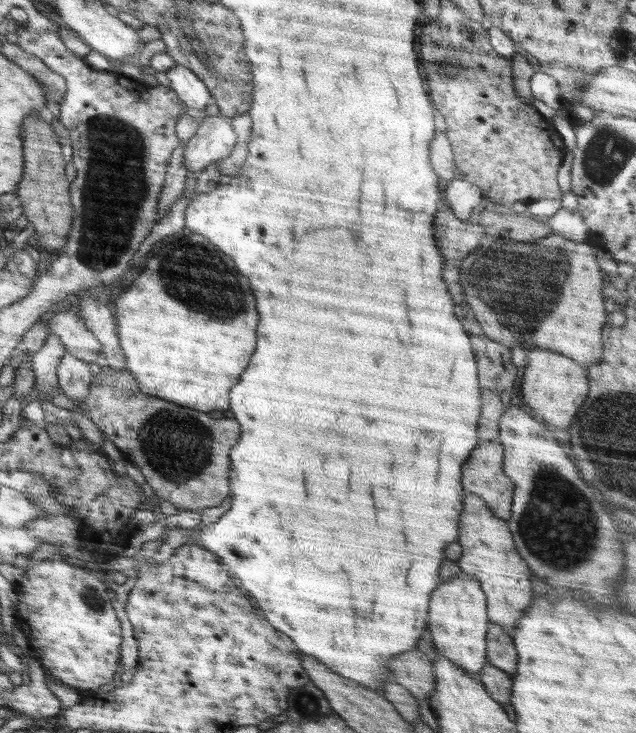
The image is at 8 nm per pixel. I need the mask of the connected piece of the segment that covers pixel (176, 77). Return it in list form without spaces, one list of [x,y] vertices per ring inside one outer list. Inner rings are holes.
[[[181,64],[174,65],[166,71],[166,78],[170,80],[172,91],[180,100],[194,110],[213,109],[213,98],[206,84],[189,68]]]

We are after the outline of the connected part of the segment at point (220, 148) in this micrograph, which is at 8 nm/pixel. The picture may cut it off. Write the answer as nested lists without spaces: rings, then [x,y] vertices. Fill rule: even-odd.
[[[214,110],[200,120],[196,134],[185,144],[183,164],[189,174],[198,175],[212,162],[231,156],[236,141],[231,119]]]

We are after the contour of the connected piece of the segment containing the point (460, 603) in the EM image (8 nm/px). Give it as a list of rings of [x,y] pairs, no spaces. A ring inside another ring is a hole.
[[[462,572],[458,573],[432,592],[429,608],[427,624],[430,624],[435,646],[433,653],[442,654],[480,681],[479,672],[487,663],[486,635],[490,620],[487,615],[487,598],[479,580]]]

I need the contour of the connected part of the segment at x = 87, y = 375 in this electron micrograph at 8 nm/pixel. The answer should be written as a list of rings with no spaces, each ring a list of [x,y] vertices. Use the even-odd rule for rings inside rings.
[[[64,353],[57,366],[58,388],[73,402],[83,401],[88,396],[92,374],[88,363]]]

